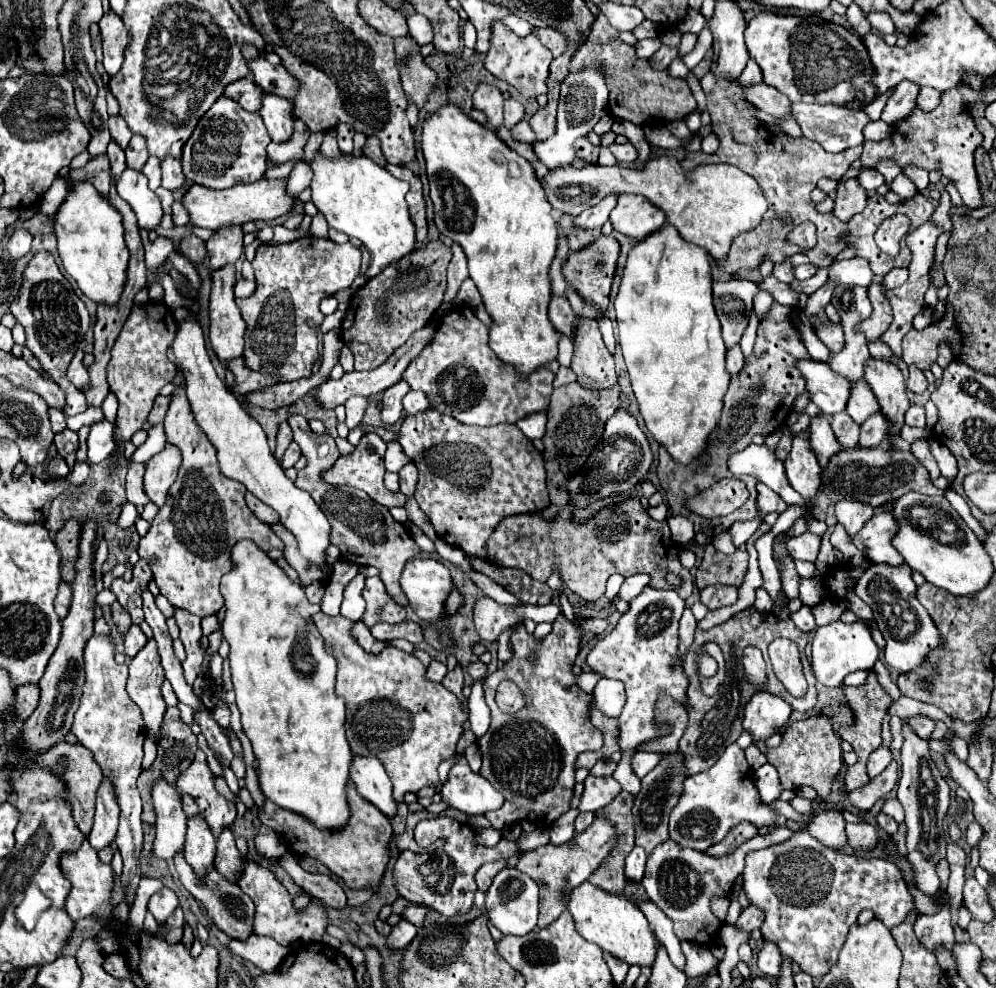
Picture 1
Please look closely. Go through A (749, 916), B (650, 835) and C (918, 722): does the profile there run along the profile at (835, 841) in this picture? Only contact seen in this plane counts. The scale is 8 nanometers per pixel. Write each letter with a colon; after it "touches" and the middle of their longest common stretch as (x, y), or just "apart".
A: apart
B: apart
C: apart

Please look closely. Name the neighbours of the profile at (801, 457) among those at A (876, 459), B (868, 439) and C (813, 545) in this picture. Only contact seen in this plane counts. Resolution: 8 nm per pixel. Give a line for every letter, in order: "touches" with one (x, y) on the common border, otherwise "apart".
A: touches (820, 478)
B: apart
C: apart

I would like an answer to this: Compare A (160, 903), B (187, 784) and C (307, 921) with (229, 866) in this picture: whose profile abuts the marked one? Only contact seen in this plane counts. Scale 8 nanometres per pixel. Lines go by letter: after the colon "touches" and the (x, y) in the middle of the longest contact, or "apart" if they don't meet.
A: apart
B: touches (222, 831)
C: touches (242, 870)

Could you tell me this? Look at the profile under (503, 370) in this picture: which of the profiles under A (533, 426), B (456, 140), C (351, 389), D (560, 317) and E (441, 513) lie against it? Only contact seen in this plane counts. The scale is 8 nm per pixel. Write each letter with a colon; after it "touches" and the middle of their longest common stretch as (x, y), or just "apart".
A: touches (530, 413)
B: touches (507, 363)
C: touches (420, 352)
D: apart
E: touches (467, 423)

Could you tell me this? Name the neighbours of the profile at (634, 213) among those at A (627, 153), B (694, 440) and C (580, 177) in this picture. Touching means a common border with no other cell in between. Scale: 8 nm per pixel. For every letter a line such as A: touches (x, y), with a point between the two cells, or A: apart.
A: apart
B: touches (651, 233)
C: touches (647, 199)

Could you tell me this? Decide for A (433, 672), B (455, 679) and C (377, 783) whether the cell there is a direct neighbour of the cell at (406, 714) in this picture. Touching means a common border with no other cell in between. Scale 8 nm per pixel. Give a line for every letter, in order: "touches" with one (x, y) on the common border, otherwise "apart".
A: touches (429, 679)
B: touches (454, 695)
C: touches (386, 773)

